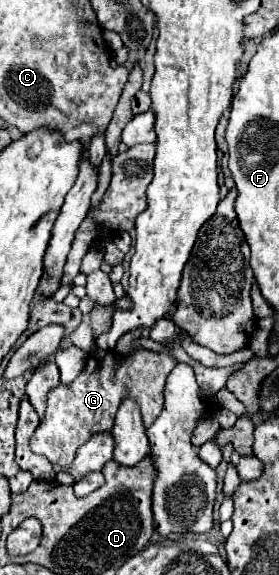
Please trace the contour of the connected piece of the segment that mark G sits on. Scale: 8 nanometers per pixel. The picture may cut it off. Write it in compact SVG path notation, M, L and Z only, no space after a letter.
M95 348L89 354L85 370L77 376L73 384L59 384L51 390L51 394L47 394L45 418L41 418L39 428L31 436L31 450L35 454L41 454L49 458L53 466L67 470L67 466L71 466L71 462L75 460L75 450L83 446L83 442L87 442L97 432L111 430L115 422L115 412L123 396L129 392L141 406L145 426L149 428L157 420L163 410L165 378L173 370L177 360L167 352L157 354L149 350L139 350L133 352L133 356L117 368L117 372L113 372L113 364L113 352L101 352L99 348Z

